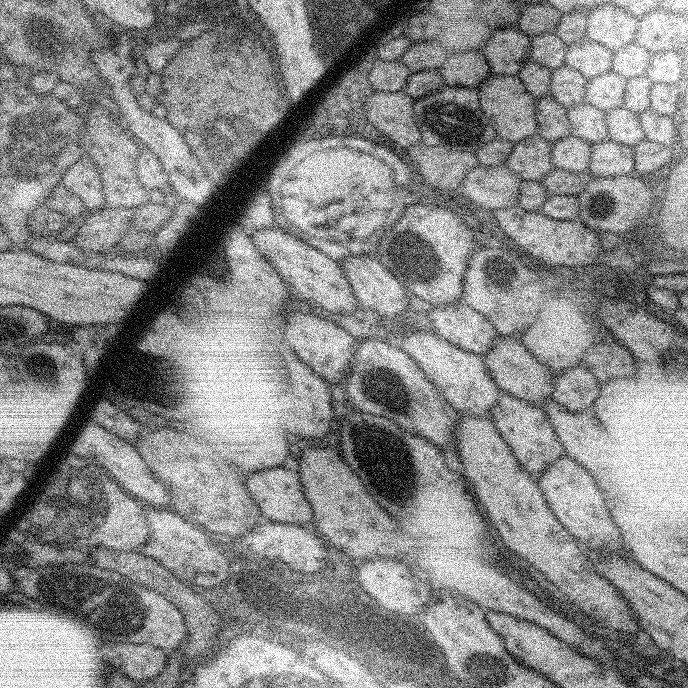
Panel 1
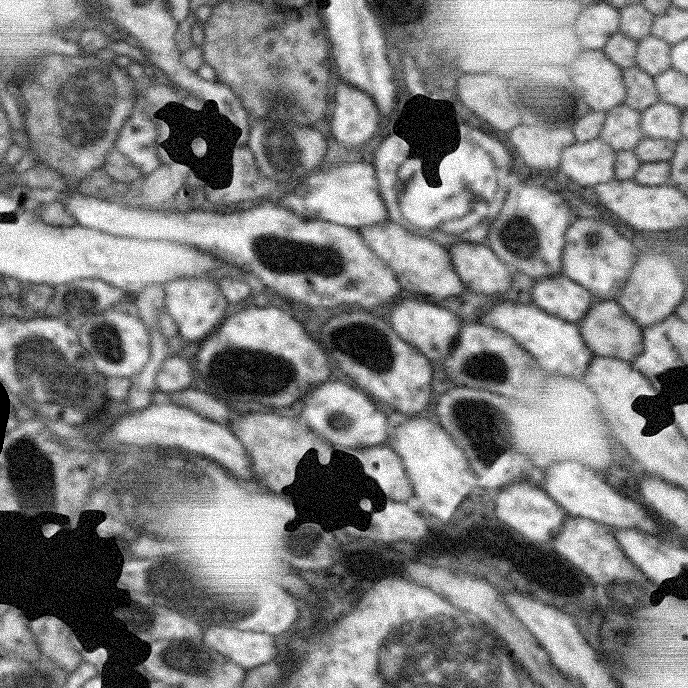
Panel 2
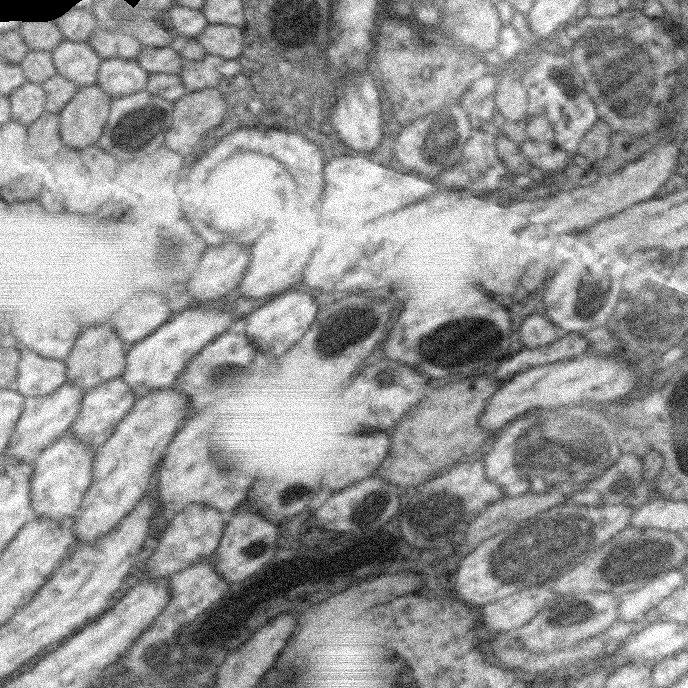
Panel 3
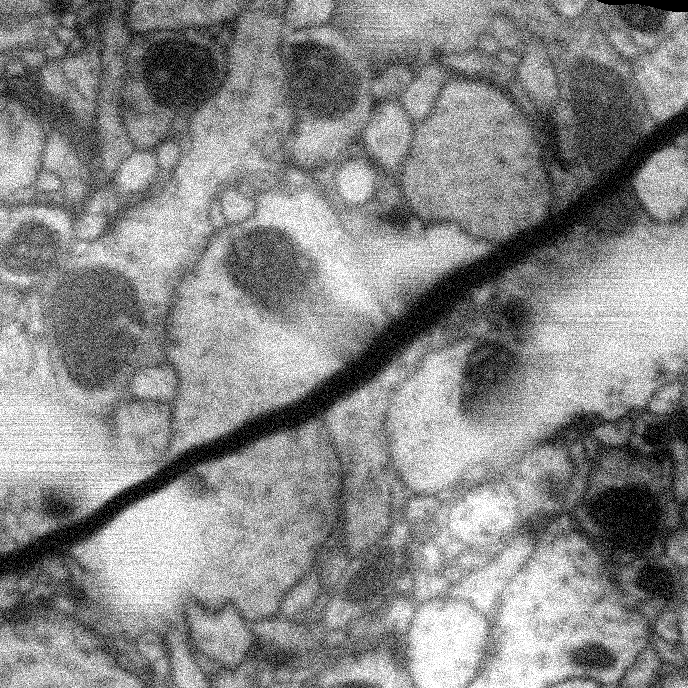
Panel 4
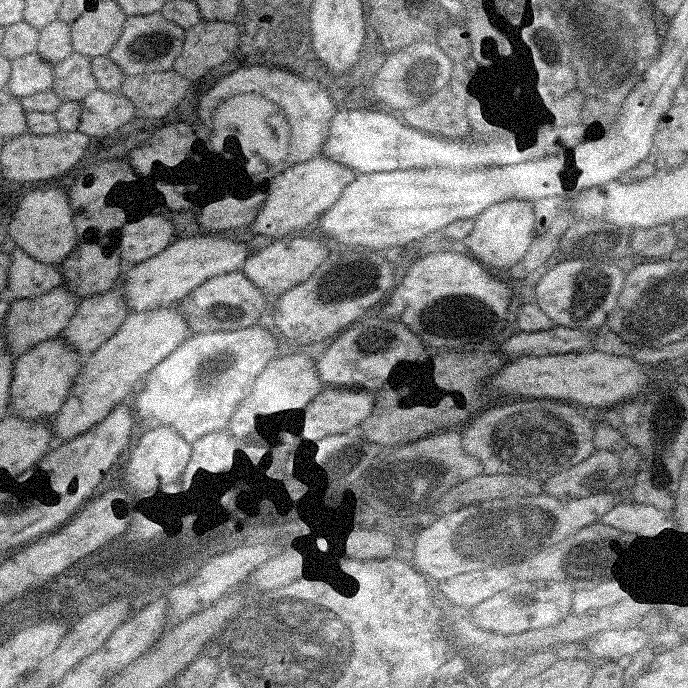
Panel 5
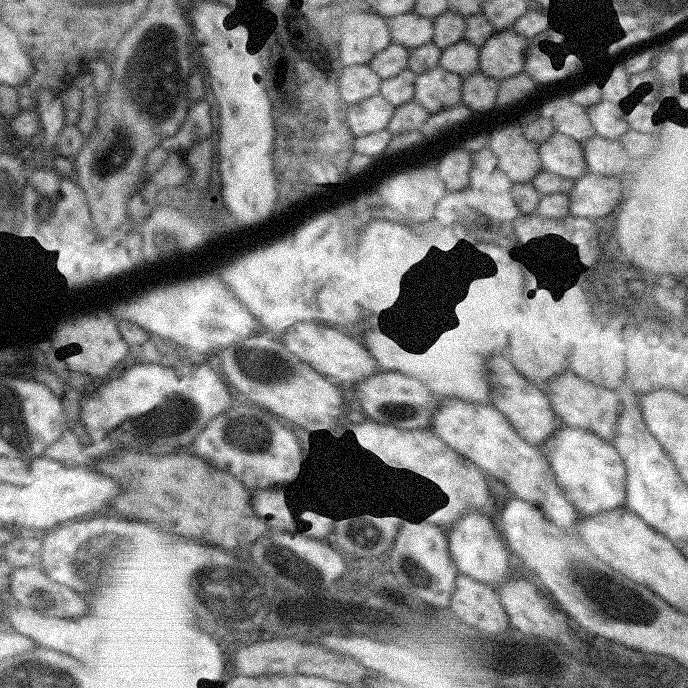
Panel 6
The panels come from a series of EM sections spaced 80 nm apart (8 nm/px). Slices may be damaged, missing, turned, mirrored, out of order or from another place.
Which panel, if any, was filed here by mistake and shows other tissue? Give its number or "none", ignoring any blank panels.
4

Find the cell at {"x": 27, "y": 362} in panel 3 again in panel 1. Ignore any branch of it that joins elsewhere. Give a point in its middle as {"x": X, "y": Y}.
{"x": 575, "y": 390}

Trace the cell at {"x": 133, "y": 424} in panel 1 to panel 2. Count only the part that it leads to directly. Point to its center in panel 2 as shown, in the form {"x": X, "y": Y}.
{"x": 215, "y": 411}

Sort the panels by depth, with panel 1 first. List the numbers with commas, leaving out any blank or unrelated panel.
1, 2, 3, 5, 6

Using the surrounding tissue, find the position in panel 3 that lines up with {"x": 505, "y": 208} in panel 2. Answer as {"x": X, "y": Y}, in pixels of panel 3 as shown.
{"x": 177, "y": 222}

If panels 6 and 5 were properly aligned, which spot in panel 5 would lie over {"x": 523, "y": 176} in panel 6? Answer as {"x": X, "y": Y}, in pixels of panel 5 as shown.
{"x": 70, "y": 96}

